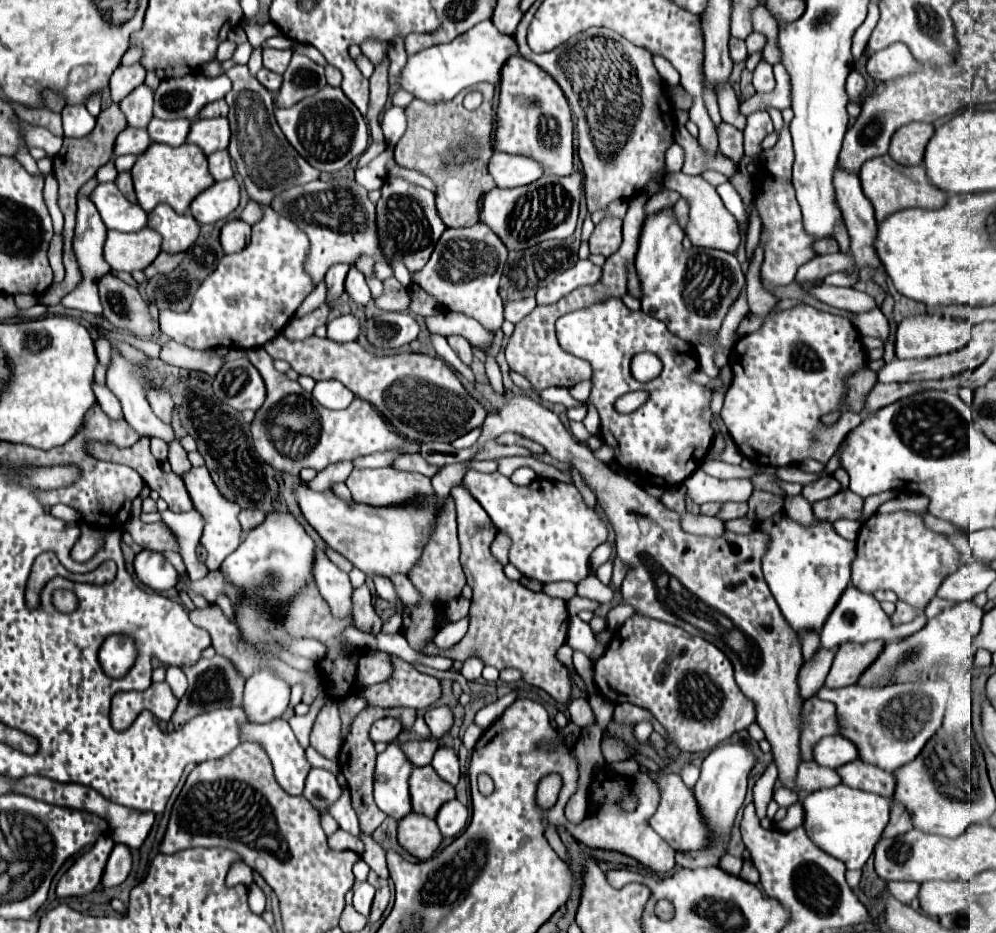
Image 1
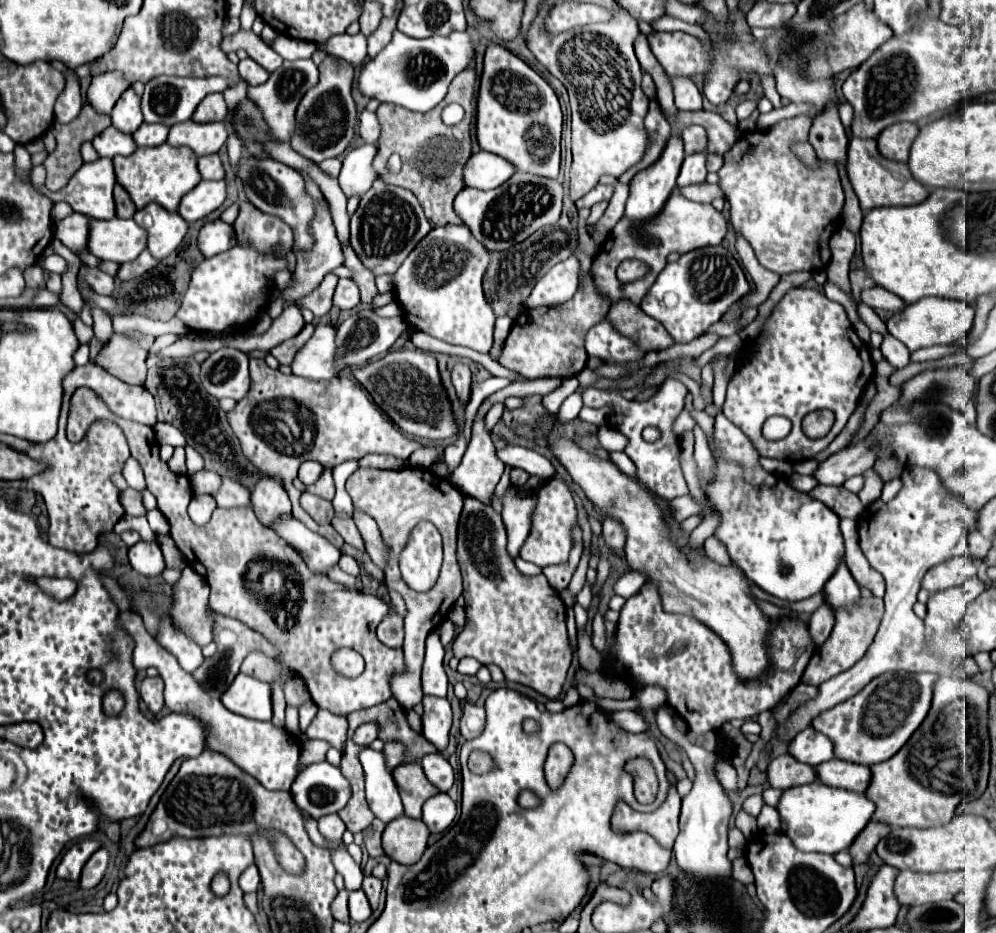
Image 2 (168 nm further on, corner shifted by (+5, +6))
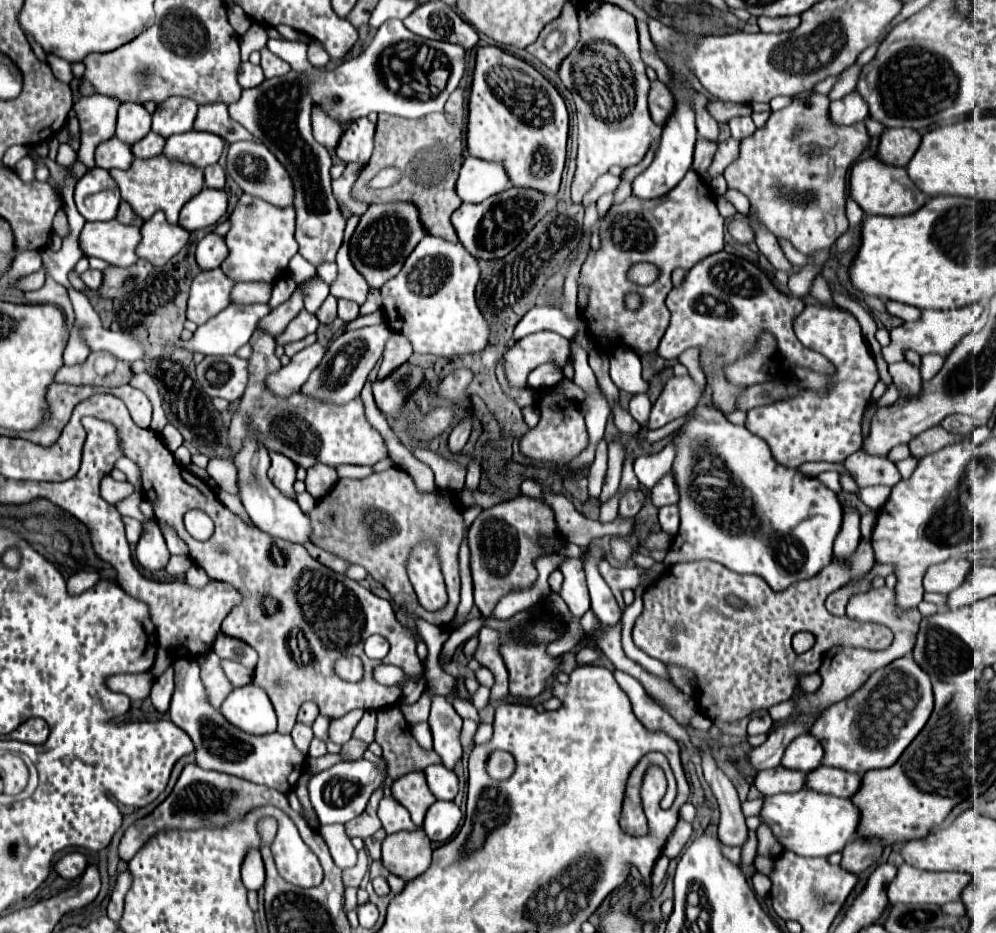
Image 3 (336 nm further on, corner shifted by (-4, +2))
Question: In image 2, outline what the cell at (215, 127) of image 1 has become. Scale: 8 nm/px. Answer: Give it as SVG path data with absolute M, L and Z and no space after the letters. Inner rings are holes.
M184 121L180 125L172 125L168 133L168 145L172 147L190 147L196 157L218 153L218 149L226 143L224 123L194 123Z

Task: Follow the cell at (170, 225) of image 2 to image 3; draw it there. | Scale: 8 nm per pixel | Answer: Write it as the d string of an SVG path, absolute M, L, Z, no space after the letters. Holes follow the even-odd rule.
M157 211L151 219L143 223L141 235L143 239L137 247L137 255L157 267L165 265L189 241L189 231L181 225L171 225L161 211Z

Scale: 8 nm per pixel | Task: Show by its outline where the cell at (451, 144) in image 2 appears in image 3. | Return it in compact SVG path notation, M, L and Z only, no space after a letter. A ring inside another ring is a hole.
M457 87L443 113L431 113L419 119L405 119L381 113L377 121L377 133L375 133L375 151L369 159L367 167L363 169L361 177L357 179L357 185L353 187L353 193L357 197L365 199L367 203L373 201L413 201L421 213L421 223L425 225L427 233L435 237L445 237L447 241L457 241L457 231L451 225L451 213L461 205L461 199L455 191L457 175L461 171L463 159L465 159L465 143L463 143L463 131L467 125L467 89ZM447 113L453 113L457 119L455 123L447 121ZM395 165L403 171L403 179L387 189L371 189L369 179L373 179L383 167Z

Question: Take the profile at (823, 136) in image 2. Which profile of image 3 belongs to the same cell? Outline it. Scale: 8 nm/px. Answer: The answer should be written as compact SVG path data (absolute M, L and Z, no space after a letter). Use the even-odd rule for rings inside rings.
M857 91L849 93L841 101L831 101L829 105L829 119L833 125L853 125L863 121L869 115L865 101L861 101L861 95Z

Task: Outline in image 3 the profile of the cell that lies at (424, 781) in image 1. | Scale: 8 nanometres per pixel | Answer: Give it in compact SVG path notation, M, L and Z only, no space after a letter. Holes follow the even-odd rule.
M413 771L413 773L399 777L391 785L391 793L403 807L407 807L407 811L411 813L411 821L417 827L423 825L423 817L427 809L437 801L427 787L423 771Z

